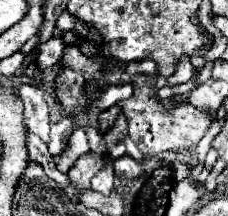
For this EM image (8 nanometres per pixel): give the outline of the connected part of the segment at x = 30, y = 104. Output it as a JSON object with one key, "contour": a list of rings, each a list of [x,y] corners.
{"contour":[[[22,85],[18,89],[18,95],[24,101],[24,121],[28,125],[28,131],[38,135],[48,145],[50,119],[48,119],[48,105],[44,101],[44,89],[38,85]]]}

